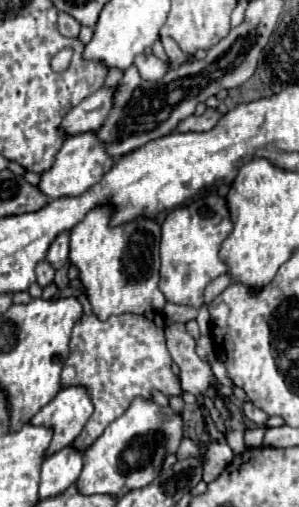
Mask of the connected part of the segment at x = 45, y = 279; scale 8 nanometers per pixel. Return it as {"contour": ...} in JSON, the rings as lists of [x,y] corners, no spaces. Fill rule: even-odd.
{"contour":[[[44,259],[44,261],[40,261],[38,265],[36,265],[36,283],[40,285],[40,287],[46,287],[48,283],[52,283],[54,281],[54,267]]]}

